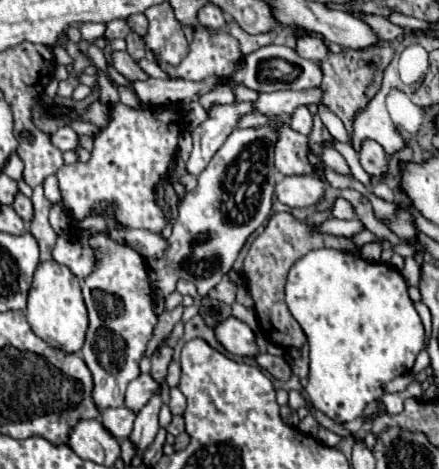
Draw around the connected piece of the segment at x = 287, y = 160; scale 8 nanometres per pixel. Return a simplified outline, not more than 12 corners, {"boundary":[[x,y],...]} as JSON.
{"boundary":[[288,124],[276,142],[276,168],[282,174],[308,176],[308,136]]}

